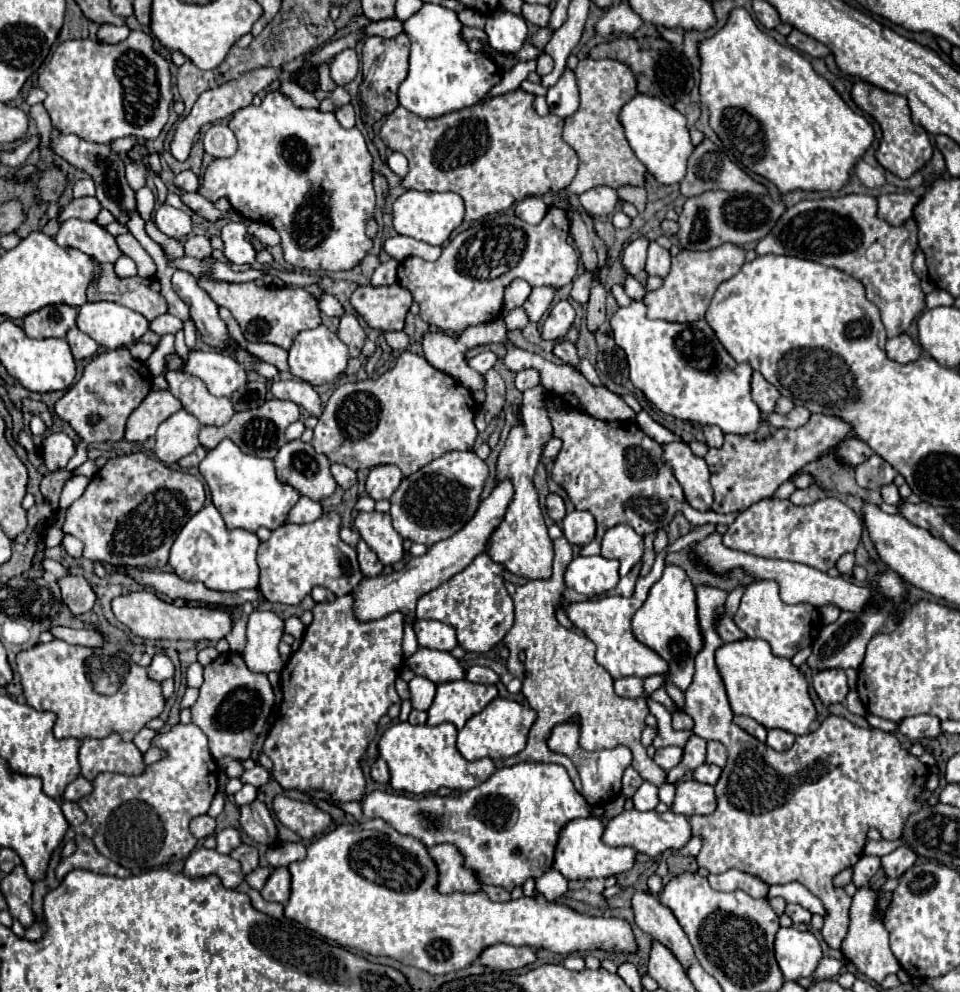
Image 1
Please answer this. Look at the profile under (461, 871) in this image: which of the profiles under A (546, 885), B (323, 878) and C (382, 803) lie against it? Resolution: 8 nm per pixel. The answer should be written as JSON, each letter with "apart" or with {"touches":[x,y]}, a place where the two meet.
{"A":"apart","B":{"touches":[438,879]},"C":{"touches":[461,855]}}

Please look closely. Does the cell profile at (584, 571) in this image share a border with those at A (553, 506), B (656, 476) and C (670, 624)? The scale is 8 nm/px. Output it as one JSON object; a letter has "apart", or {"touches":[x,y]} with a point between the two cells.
{"A":"apart","B":{"touches":[590,555]},"C":"apart"}

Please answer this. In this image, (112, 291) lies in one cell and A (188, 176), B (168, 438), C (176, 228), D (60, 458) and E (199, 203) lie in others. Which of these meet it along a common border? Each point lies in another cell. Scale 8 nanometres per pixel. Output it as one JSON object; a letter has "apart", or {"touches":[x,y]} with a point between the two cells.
{"A":"apart","B":"apart","C":"apart","D":"apart","E":"apart"}

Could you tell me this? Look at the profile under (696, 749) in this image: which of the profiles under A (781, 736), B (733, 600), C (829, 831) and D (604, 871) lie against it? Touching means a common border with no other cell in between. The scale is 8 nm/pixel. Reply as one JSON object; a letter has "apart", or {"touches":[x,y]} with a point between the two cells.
{"A":"apart","B":"apart","C":{"touches":[700,735]},"D":"apart"}

